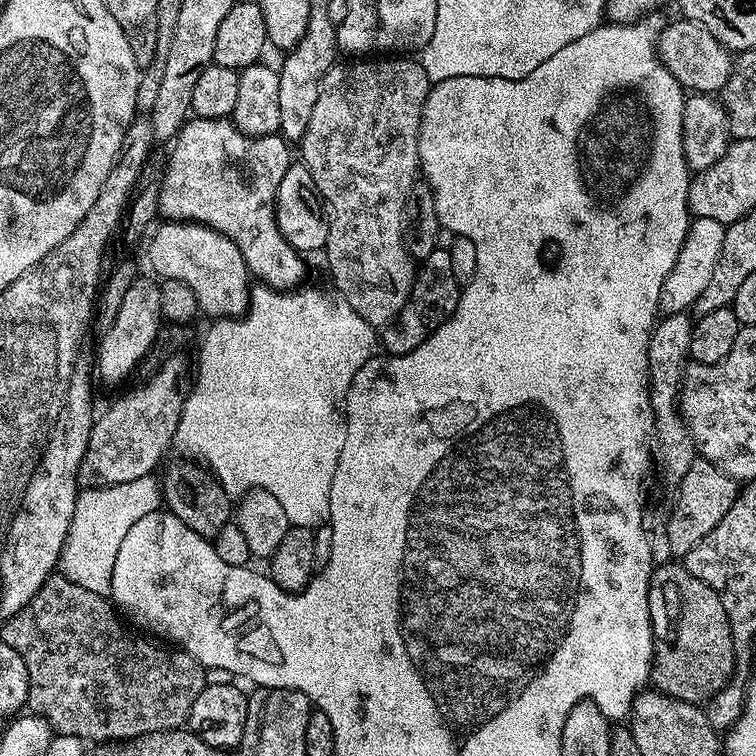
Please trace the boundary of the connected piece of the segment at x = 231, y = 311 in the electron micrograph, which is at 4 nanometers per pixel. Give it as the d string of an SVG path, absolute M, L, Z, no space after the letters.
M165 221L153 231L148 262L161 279L184 282L194 291L201 311L213 319L235 319L248 308L252 280L245 259L234 242L204 224Z

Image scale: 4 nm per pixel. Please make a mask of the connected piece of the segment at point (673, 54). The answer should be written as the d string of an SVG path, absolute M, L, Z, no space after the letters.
M677 18L673 24L667 24L663 25L658 37L660 61L664 63L666 70L670 70L670 74L685 90L696 94L719 93L732 73L733 53L723 48L718 38L714 38L714 34L710 34L710 30L706 30L706 26L698 22Z

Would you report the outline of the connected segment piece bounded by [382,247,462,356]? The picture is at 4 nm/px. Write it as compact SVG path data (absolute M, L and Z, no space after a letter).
M435 248L424 260L419 261L416 277L410 290L406 306L402 306L399 317L387 325L382 332L382 348L387 355L405 356L426 338L430 338L445 322L452 317L460 301L462 285L454 278L454 269L450 267L450 254L447 248Z

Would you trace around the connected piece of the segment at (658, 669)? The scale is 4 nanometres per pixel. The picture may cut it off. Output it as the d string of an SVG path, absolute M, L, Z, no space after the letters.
M683 563L664 564L655 569L652 574L651 591L660 592L662 599L668 603L668 608L672 611L672 636L659 637L654 648L652 658L651 683L655 691L664 693L665 696L681 700L687 704L703 705L718 690L726 686L726 682L732 676L732 671L736 665L734 658L734 638L730 630L730 618L722 606L722 598L702 582L702 578L694 578L684 568Z

